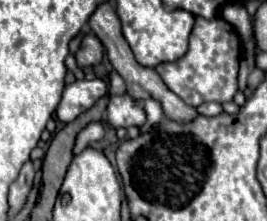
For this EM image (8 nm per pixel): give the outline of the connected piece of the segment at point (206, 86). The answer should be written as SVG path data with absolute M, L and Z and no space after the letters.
M196 16L188 52L174 62L158 64L156 72L160 74L164 84L190 106L198 106L202 102L230 102L238 90L238 60L240 60L238 32L220 16L214 20Z

